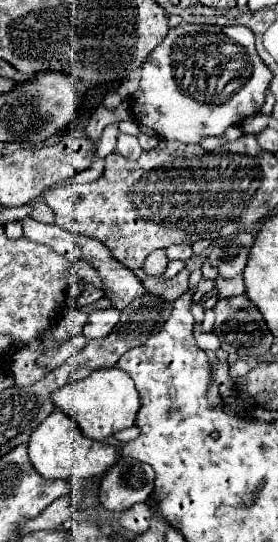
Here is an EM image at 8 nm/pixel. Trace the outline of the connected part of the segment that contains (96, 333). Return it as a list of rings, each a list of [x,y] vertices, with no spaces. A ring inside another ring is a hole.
[[[105,309],[105,311],[93,311],[85,323],[85,337],[87,339],[101,339],[111,333],[115,323],[119,321],[119,311],[117,309]]]

